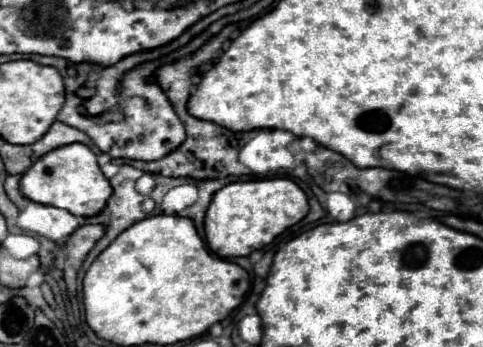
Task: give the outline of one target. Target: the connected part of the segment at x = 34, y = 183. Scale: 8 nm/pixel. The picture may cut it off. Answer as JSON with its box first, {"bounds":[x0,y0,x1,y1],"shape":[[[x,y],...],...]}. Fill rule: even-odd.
{"bounds":[20,144,112,216],"shape":[[[68,144],[60,146],[44,158],[38,158],[20,178],[22,194],[38,204],[48,204],[56,208],[64,208],[74,216],[94,216],[98,214],[106,200],[112,196],[112,186],[104,178],[96,154],[86,144]]]}

